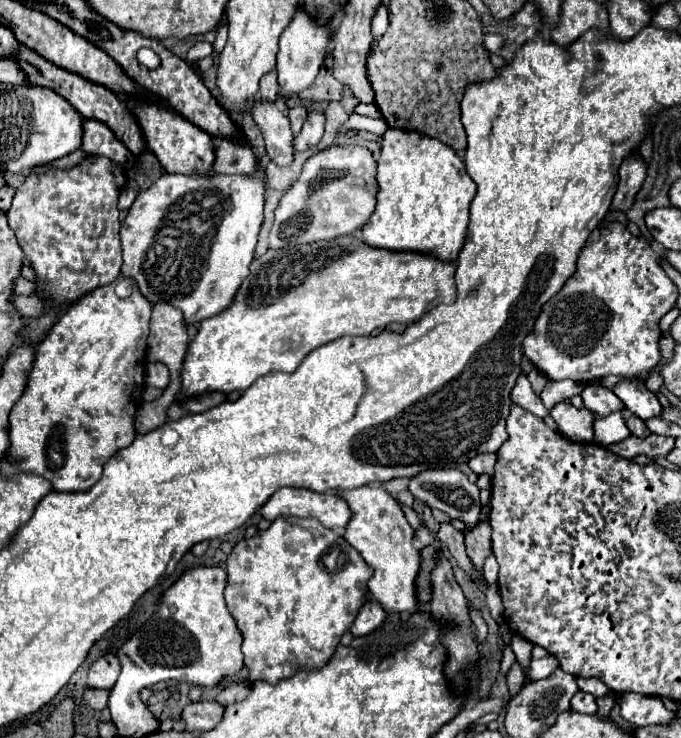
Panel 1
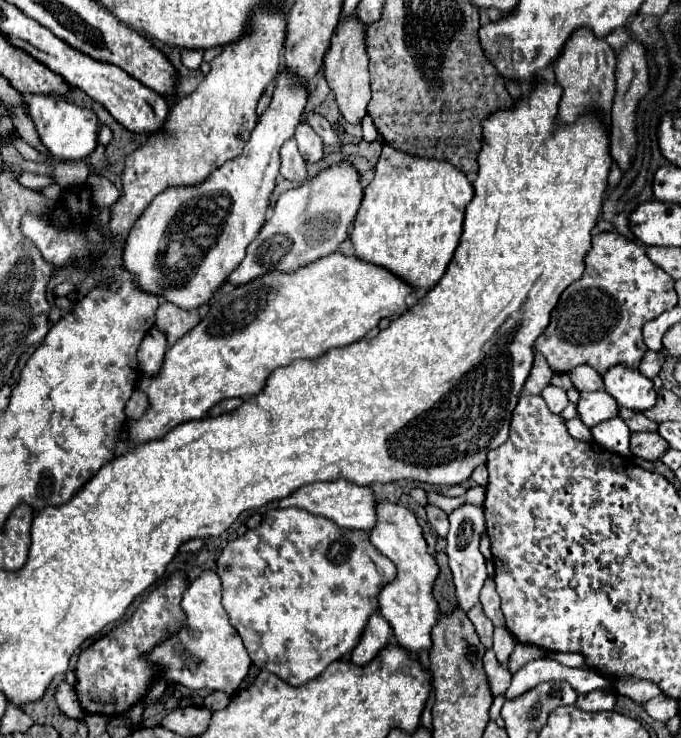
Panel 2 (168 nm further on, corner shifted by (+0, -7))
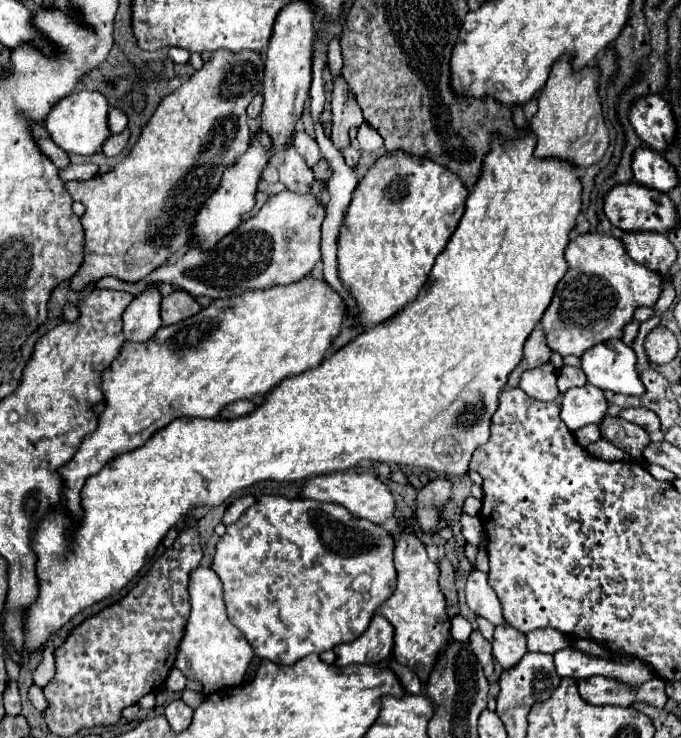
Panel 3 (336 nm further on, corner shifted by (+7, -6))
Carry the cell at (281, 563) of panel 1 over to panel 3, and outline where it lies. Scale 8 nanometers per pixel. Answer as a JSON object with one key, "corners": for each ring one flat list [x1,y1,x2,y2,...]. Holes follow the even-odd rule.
{"corners":[[262,496,216,544,212,570,224,588,224,604,230,622,246,636,254,654,278,666,294,666,308,654,322,654,338,644,356,640,370,624,374,610,392,594,396,570,392,562,392,536,372,522,352,518,340,506,320,506,320,502,288,500,282,496],[358,574,372,578,372,588,356,592,352,582]]}

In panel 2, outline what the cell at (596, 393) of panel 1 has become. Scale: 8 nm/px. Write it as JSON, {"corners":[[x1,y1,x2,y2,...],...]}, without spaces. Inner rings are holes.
{"corners":[[583,391,577,403,577,413,587,427,595,427,601,421,617,417,619,409,615,399,611,399,607,391,591,391,591,393]]}

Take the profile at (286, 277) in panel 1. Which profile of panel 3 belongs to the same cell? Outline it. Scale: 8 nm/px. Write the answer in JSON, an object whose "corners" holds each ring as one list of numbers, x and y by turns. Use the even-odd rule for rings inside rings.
{"corners":[[306,276,300,282,270,286,262,290,244,290,230,298,214,300,210,306,202,308,192,318,162,326,152,340,144,344,126,342,120,358,112,362,102,378,102,388,106,394,106,410,98,418,98,428,84,438,74,458,60,468,66,482,64,504,72,516,80,516,80,490,88,476,100,472,112,458,136,450,146,444,146,440,168,426,174,418,212,418,218,416,220,408,236,400,250,400,268,394,280,380,304,370,316,368,336,336,340,334,342,322,348,314,348,306,342,296,324,280,316,276]]}

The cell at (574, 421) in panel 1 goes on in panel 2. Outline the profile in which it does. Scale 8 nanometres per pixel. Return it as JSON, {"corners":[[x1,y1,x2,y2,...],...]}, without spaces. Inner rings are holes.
{"corners":[[547,385,543,391,541,391,541,397,545,399,547,407,553,411,553,413,561,413,565,407,567,407,567,395,561,387,555,387,555,385]]}

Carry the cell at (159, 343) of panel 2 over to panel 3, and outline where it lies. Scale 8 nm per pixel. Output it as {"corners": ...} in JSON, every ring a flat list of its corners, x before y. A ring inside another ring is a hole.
{"corners":[[148,288,132,300,124,312,124,336,128,342,148,342,156,334,162,326,160,300,156,288]]}

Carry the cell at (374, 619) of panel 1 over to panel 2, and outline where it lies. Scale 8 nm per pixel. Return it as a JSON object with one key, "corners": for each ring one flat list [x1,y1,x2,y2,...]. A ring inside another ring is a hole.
{"corners":[[371,615,363,639,359,641,359,645,351,651,351,661,355,665,363,665,369,663,371,659,375,659,375,655,379,655,379,651,393,639,393,631,391,625,379,615]]}

